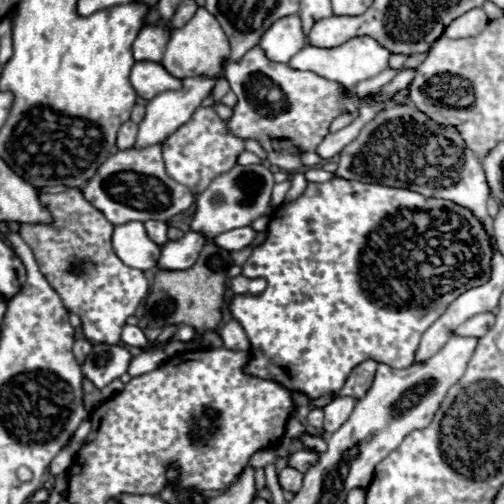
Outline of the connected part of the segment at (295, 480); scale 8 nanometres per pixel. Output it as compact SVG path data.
M288 465L278 473L278 481L280 481L280 485L282 485L284 491L298 493L300 487L302 487L302 479L304 479L304 475L298 469L292 469Z

